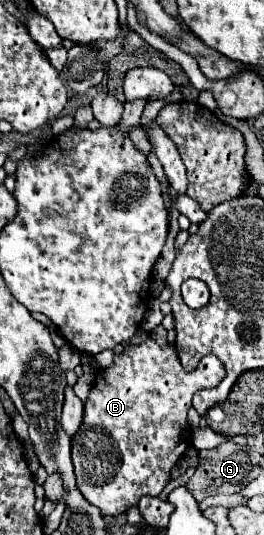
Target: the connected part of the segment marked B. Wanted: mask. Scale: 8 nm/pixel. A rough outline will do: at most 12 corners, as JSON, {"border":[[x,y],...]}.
{"border":[[152,337],[100,369],[72,439],[104,517],[159,496],[192,445],[194,373]]}

